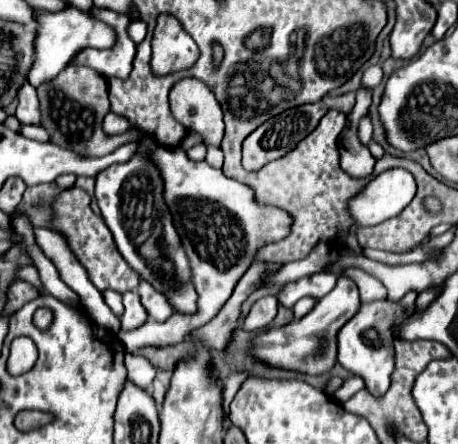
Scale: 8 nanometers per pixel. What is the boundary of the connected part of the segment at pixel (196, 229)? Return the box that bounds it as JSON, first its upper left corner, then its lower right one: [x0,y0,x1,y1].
[119,135,293,353]

